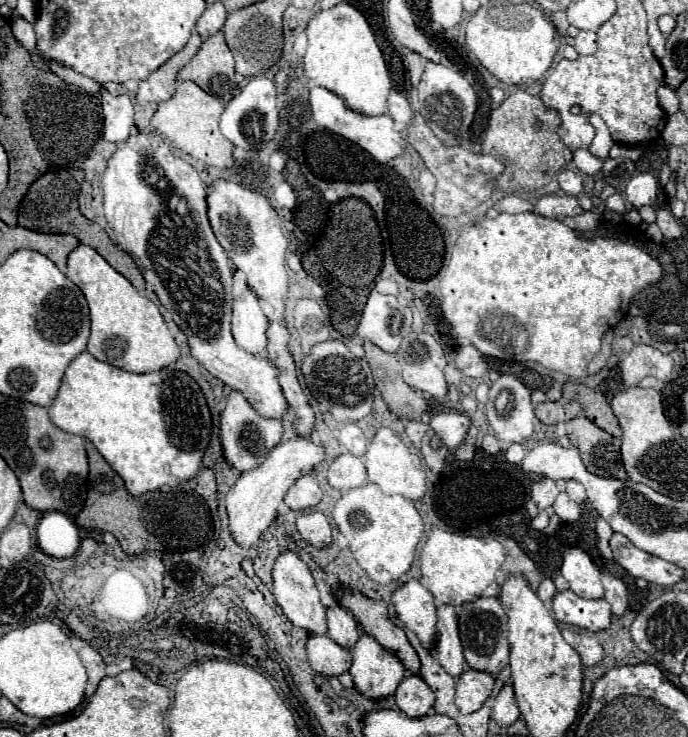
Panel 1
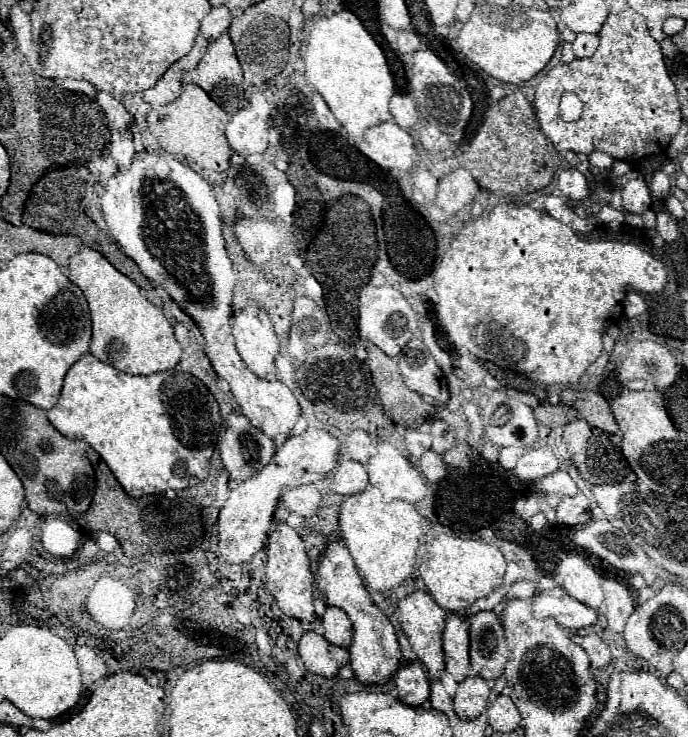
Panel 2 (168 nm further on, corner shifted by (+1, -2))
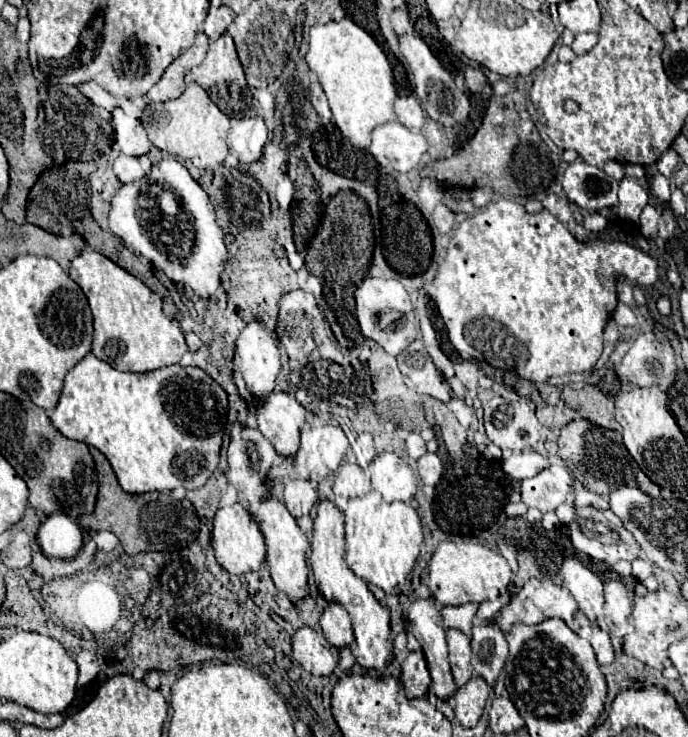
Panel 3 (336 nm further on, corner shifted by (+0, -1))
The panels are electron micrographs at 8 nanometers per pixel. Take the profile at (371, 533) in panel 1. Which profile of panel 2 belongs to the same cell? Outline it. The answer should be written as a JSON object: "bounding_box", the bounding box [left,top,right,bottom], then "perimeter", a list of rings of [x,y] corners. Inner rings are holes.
{"bounding_box":[340,488,422,592],"perimeter":[[[366,488],[344,498],[340,508],[340,528],[342,540],[350,550],[360,576],[370,588],[386,592],[412,574],[422,536],[422,518],[412,504],[404,500],[382,502],[382,498],[376,496],[376,488]]]}

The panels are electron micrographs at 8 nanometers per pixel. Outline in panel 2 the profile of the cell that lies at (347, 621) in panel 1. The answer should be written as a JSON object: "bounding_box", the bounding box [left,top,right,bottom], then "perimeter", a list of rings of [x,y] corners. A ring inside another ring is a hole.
{"bounding_box":[322,606,352,648],"perimeter":[[[328,606],[326,614],[322,616],[322,626],[326,630],[324,636],[328,638],[328,642],[342,648],[348,648],[352,644],[352,624],[344,610],[336,606]]]}

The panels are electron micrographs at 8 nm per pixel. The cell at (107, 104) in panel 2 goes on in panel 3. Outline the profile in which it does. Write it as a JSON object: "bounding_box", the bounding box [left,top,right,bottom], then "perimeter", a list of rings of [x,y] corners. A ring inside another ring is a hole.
{"bounding_box":[111,107,151,157],"perimeter":[[[119,107],[113,109],[111,115],[113,115],[115,139],[117,139],[117,145],[121,147],[121,151],[125,155],[133,155],[133,157],[149,153],[151,143],[147,139],[147,131],[143,129],[141,121],[125,115],[125,111],[119,109]]]}

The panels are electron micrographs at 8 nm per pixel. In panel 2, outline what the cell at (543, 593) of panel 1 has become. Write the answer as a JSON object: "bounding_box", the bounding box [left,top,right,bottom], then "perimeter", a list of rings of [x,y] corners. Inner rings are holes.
{"bounding_box":[508,582,538,600],"perimeter":[[[516,582],[508,590],[508,598],[524,598],[524,600],[530,600],[536,592],[538,592],[536,582]]]}

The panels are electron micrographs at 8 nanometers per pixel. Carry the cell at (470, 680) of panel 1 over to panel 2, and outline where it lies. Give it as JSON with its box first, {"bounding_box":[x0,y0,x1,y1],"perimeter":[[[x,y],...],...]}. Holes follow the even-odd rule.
{"bounding_box":[454,674,492,718],"perimeter":[[[468,674],[460,684],[454,696],[454,710],[460,718],[476,718],[484,712],[486,700],[490,694],[492,682],[484,680],[478,674]]]}

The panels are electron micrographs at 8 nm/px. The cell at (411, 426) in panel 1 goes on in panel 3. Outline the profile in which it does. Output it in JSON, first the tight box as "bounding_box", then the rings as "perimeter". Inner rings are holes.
{"bounding_box":[407,431,427,459],"perimeter":[[[417,431],[409,433],[409,437],[407,437],[407,453],[409,453],[413,459],[419,459],[421,455],[427,453],[425,441],[423,441],[423,437],[421,437]]]}

